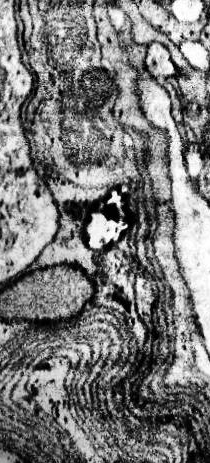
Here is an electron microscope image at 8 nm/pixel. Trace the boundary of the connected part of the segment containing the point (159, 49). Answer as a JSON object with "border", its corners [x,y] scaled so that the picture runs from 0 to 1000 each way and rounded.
{"border":[[[757,91],[710,95],[700,121],[690,121],[690,151],[729,168],[748,168],[748,164],[805,168],[805,164],[833,164],[833,156],[843,156],[833,138],[805,125],[805,108],[776,95],[757,95]]]}

